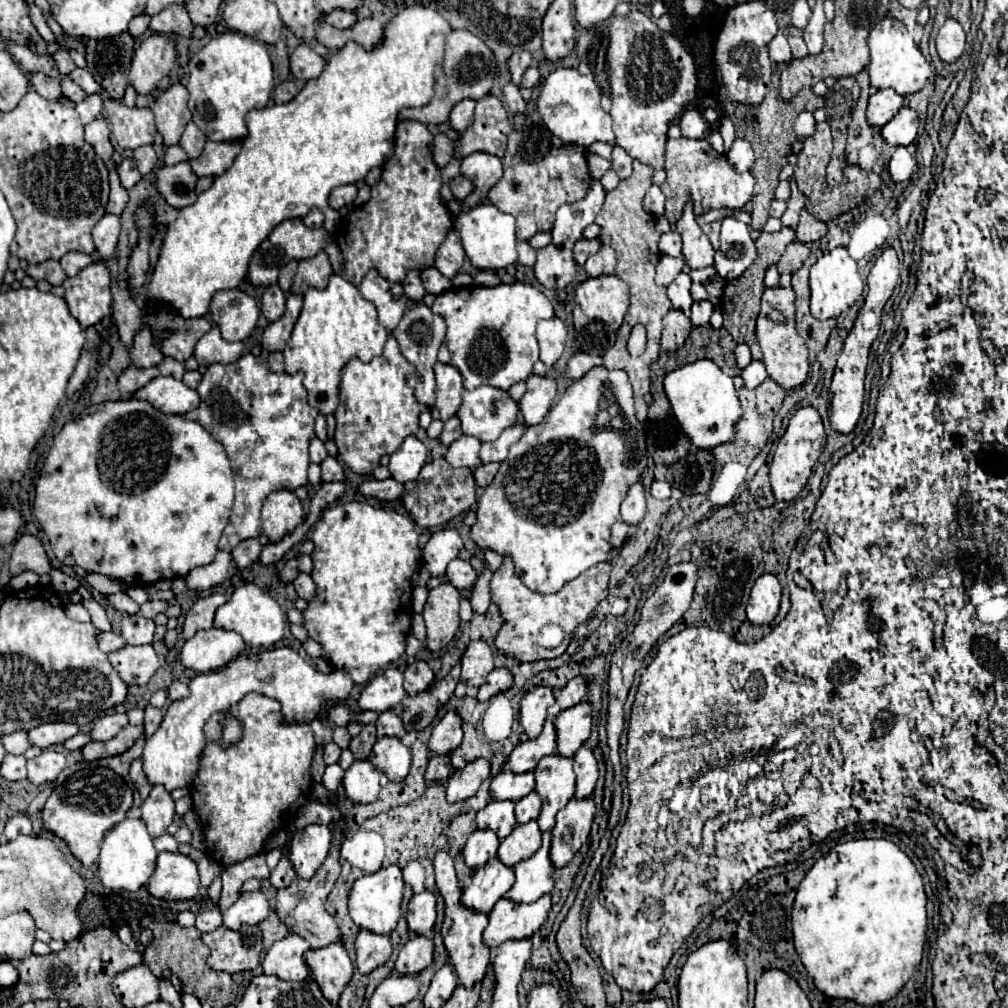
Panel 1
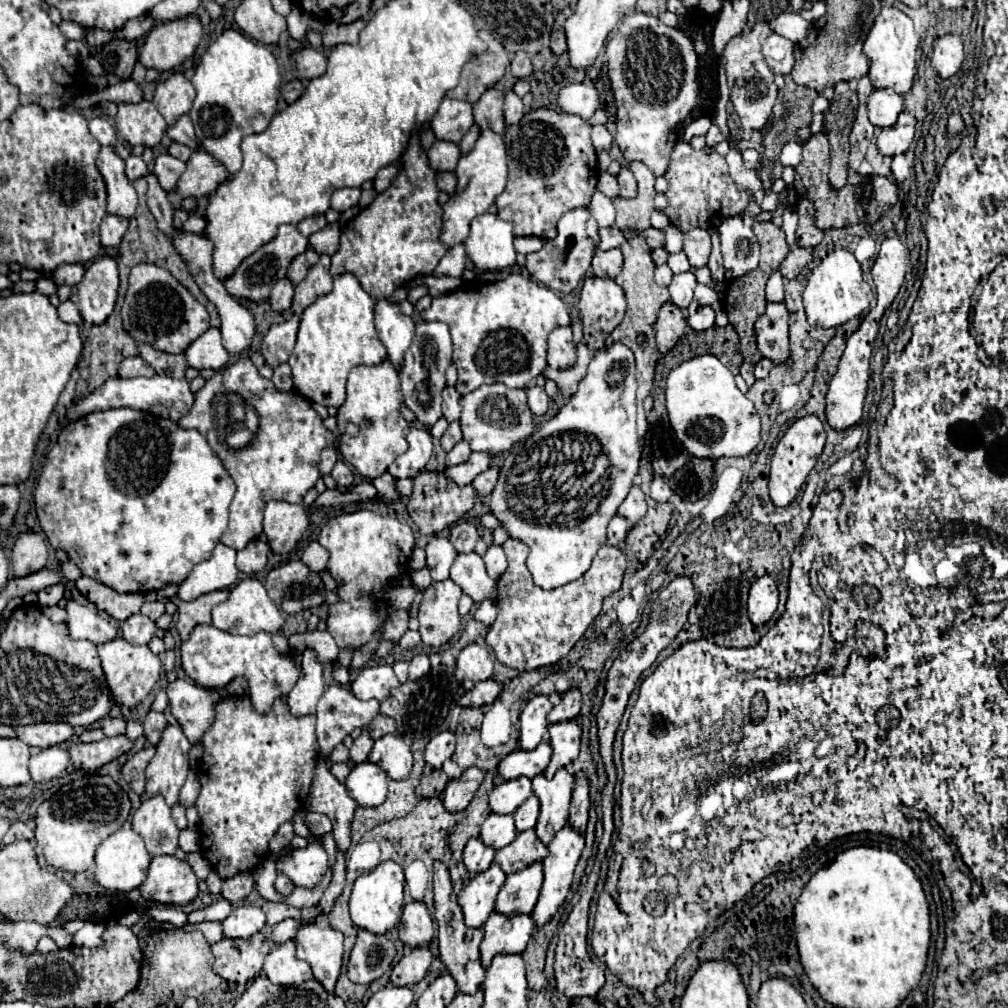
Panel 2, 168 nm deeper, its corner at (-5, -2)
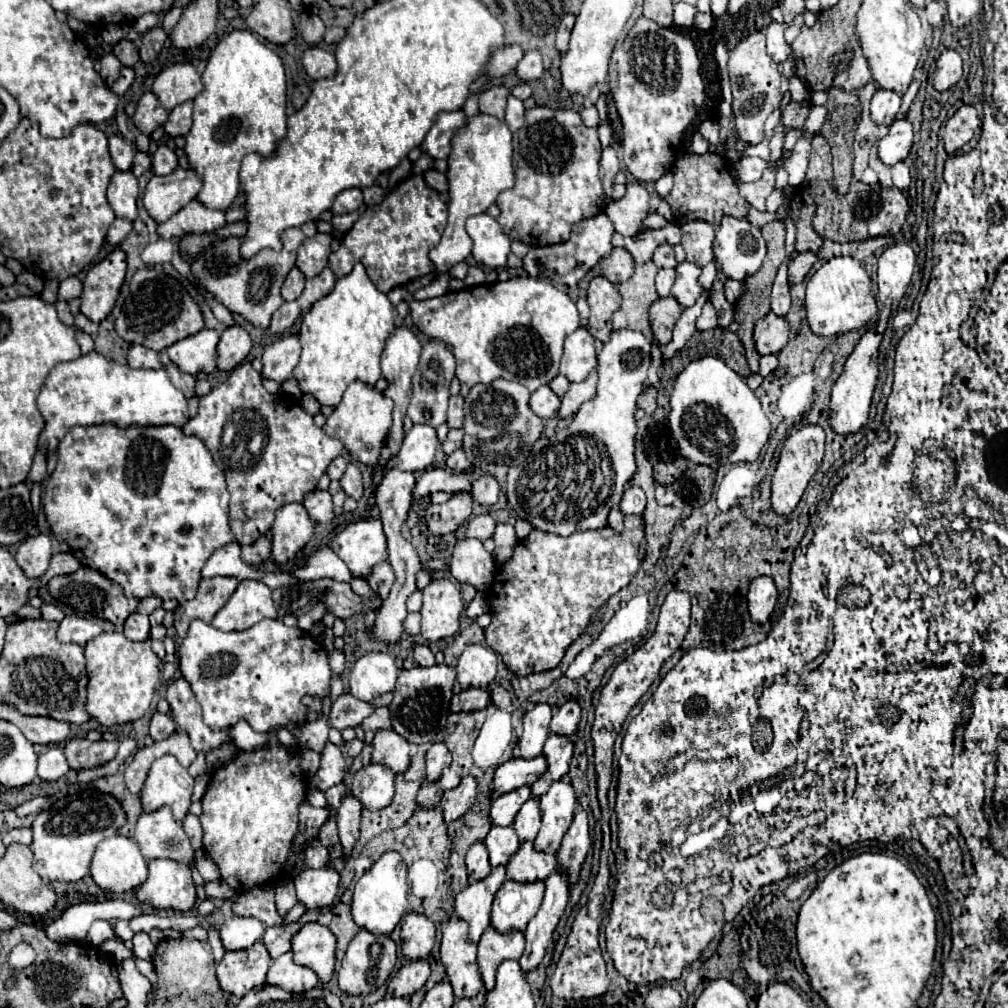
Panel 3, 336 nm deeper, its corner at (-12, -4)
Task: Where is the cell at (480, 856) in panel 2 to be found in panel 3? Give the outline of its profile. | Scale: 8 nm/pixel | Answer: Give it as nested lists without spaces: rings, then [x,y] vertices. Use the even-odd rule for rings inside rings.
[[[475,842],[469,852],[467,852],[467,872],[471,880],[483,880],[489,876],[491,872],[491,864],[489,864],[489,856],[487,856],[487,848],[483,842]]]

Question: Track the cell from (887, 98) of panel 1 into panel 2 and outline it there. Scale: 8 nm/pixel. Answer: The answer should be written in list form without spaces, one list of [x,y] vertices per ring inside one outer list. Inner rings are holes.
[[[890,88],[874,90],[868,100],[868,116],[870,122],[878,128],[894,126],[898,120],[898,114],[904,110],[904,100],[900,94],[896,94]]]

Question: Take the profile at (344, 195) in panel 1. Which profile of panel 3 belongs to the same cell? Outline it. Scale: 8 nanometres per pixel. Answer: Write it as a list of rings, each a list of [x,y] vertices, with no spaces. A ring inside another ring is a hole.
[[[349,188],[349,190],[343,190],[343,192],[337,194],[337,198],[331,206],[331,212],[333,214],[347,214],[347,212],[357,210],[361,204],[363,204],[361,190],[359,188]]]

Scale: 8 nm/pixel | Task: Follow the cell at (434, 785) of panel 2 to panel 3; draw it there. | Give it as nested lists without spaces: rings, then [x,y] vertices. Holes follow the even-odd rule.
[[[423,782],[421,784],[421,790],[417,794],[417,804],[421,808],[435,808],[435,804],[439,802],[441,798],[441,790],[437,788],[437,784],[429,784],[429,782]]]

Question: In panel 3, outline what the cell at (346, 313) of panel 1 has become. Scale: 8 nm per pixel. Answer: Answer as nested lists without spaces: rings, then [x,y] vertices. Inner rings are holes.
[[[355,264],[353,272],[339,278],[333,290],[303,316],[299,330],[301,360],[295,368],[301,392],[315,396],[323,406],[335,408],[351,382],[361,380],[373,386],[381,378],[381,352],[393,330],[395,306],[375,288],[363,264]]]

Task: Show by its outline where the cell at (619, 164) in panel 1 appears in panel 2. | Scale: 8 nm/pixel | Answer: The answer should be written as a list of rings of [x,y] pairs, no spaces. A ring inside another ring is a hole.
[[[622,166],[620,174],[618,174],[618,184],[620,184],[620,196],[624,196],[624,198],[636,196],[636,180],[628,166]]]

